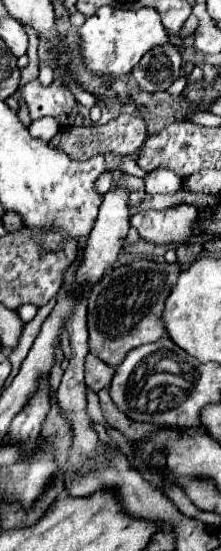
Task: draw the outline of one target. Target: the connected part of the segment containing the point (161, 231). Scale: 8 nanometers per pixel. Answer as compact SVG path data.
M181 204L175 208L165 208L165 210L147 210L147 212L137 212L131 216L131 226L139 230L139 236L145 240L151 240L155 244L181 244L191 236L191 226L195 224L197 218L197 206Z

